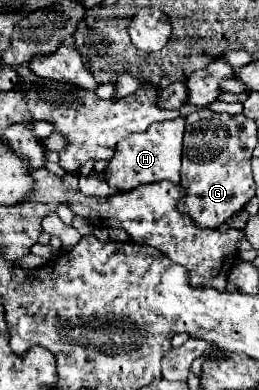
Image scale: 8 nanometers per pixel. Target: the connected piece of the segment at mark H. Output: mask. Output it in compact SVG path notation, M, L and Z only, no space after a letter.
M177 117L171 121L161 121L153 123L149 131L143 131L139 135L129 135L123 139L117 149L113 159L103 171L105 181L119 189L121 193L131 191L137 185L143 183L155 183L155 181L171 181L179 183L179 171L181 171L181 147L183 147L183 131L185 131L185 119Z

